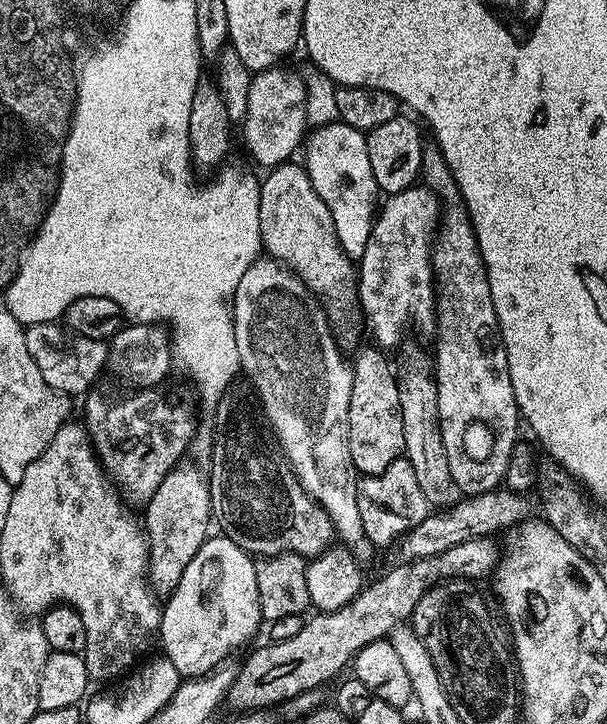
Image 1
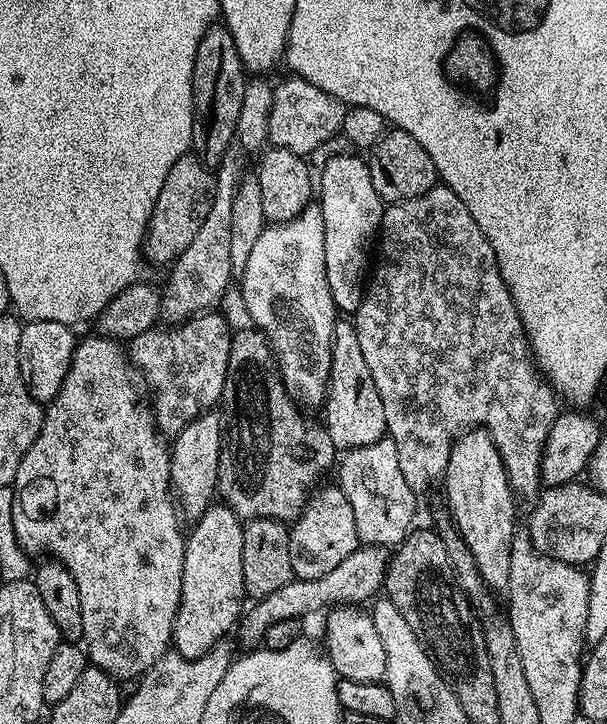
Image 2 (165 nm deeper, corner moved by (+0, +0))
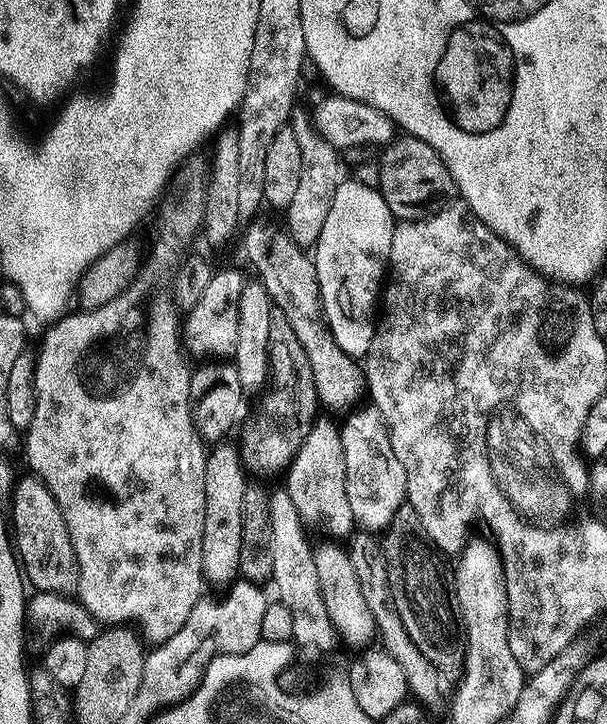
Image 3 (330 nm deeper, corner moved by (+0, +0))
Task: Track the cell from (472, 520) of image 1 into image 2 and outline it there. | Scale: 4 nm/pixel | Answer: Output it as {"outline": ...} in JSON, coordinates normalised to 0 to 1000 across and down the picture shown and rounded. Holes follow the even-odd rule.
{"outline":[[[595,753],[582,765],[544,787],[542,793],[527,800],[483,798],[471,809],[455,815],[450,820],[430,825],[415,840],[404,844],[397,859],[390,863],[389,877],[405,895],[423,894],[451,859],[470,854],[499,855],[501,851],[527,844],[534,834],[539,837],[586,837],[596,831],[618,827],[631,814],[633,798],[638,790],[638,778],[643,772],[641,758],[634,753]]]}

